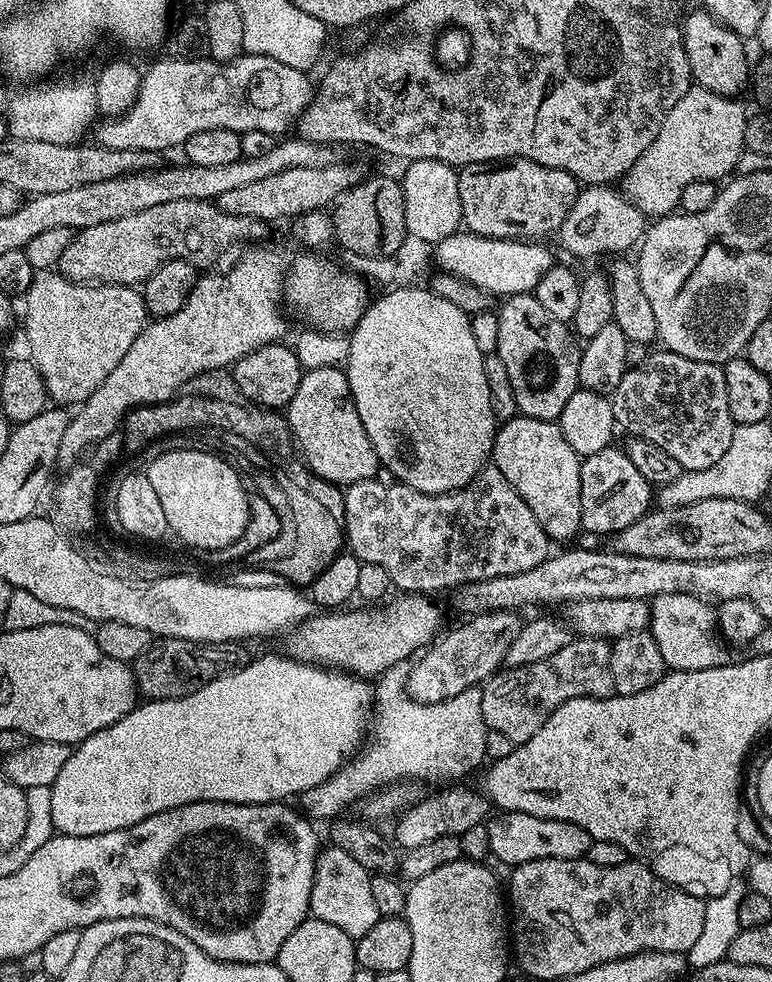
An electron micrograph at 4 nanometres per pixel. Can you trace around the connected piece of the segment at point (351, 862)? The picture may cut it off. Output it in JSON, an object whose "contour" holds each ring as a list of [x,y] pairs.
{"contour":[[[329,845],[323,847],[316,858],[314,884],[311,887],[311,915],[332,926],[338,926],[352,939],[360,939],[374,923],[380,920],[378,904],[372,895],[372,874],[348,852]]]}

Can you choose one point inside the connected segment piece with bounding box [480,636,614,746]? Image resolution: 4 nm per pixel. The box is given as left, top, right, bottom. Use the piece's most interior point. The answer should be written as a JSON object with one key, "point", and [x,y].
{"point":[515,701]}

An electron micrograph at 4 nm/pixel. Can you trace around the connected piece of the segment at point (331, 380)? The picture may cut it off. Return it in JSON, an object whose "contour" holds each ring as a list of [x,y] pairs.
{"contour":[[[343,367],[305,371],[298,382],[298,390],[294,398],[287,406],[286,419],[288,427],[292,430],[295,446],[302,453],[302,460],[311,468],[314,475],[334,485],[347,486],[354,482],[373,479],[381,471],[382,465],[370,442],[370,434],[366,434],[366,426],[362,426],[362,418],[358,418],[358,406],[354,406],[348,374]]]}

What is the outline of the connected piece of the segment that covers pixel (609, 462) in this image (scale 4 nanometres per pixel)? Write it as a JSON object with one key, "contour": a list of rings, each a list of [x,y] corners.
{"contour":[[[609,446],[606,450],[598,450],[598,454],[590,454],[580,461],[580,473],[582,474],[582,518],[580,527],[586,533],[593,532],[596,536],[611,537],[630,526],[630,522],[638,522],[644,513],[649,511],[654,500],[654,488],[642,473],[638,466],[630,462],[630,458],[624,453],[623,447]]]}

